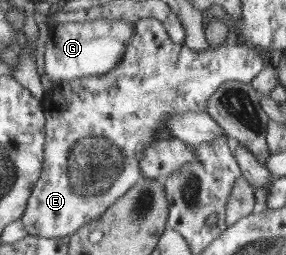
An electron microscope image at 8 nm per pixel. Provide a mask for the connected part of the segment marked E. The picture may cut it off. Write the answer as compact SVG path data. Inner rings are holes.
M155 17L140 18L136 20L136 25L137 28L135 28L135 34L133 34L133 38L131 38L131 42L129 42L127 53L115 70L101 76L81 78L71 84L60 83L56 85L56 88L46 89L47 96L43 99L47 122L44 167L42 177L39 178L39 181L35 184L33 193L31 194L31 199L26 209L26 215L22 217L29 235L41 236L44 238L69 238L89 222L101 218L102 215L110 209L111 205L114 205L118 199L121 199L131 187L135 186L136 183L142 179L141 158L143 158L143 152L145 152L147 146L151 146L155 140L159 140L156 138L157 129L165 128L165 120L167 120L169 116L173 116L173 114L177 114L177 112L207 112L207 100L215 94L221 85L228 81L251 83L267 64L265 54L262 54L262 52L258 54L257 51L255 51L255 47L247 47L247 45L239 41L229 41L226 44L219 45L215 50L207 49L201 52L191 51L187 45L183 45L183 49L179 51L179 56L177 56L175 49L173 49L173 39L171 39L165 25L163 25L159 19L155 19Z

